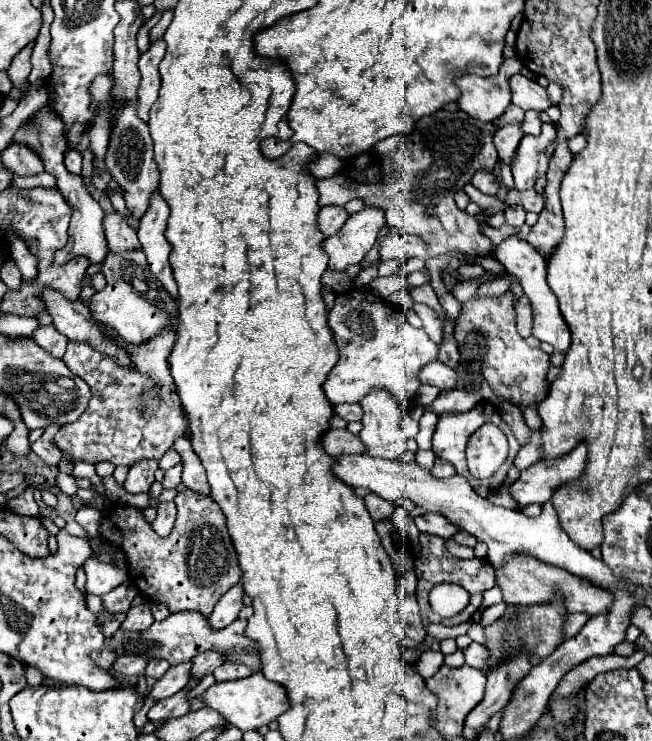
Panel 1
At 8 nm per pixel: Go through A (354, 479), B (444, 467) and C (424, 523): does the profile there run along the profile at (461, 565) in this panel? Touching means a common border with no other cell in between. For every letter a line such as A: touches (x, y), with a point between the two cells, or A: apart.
A: touches (489, 564)
B: apart
C: touches (432, 534)

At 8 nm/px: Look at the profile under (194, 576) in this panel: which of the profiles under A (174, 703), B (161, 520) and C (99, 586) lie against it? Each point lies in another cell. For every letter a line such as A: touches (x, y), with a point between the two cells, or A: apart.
A: apart
B: touches (173, 525)
C: touches (128, 571)

